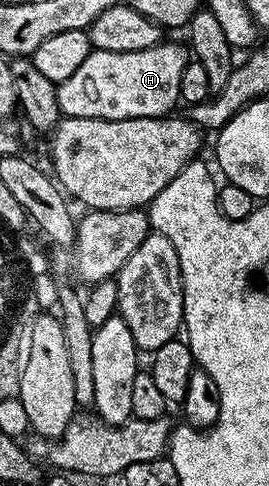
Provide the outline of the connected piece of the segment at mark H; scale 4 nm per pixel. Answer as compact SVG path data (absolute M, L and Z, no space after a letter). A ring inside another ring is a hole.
M168 40L139 52L90 51L78 71L58 83L61 113L69 118L109 120L166 117L180 101L179 85L190 60L186 45Z

